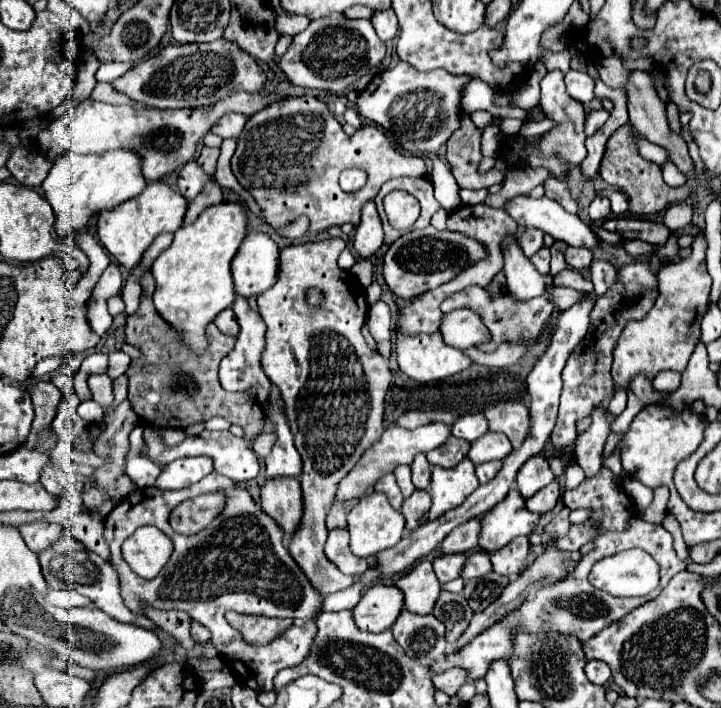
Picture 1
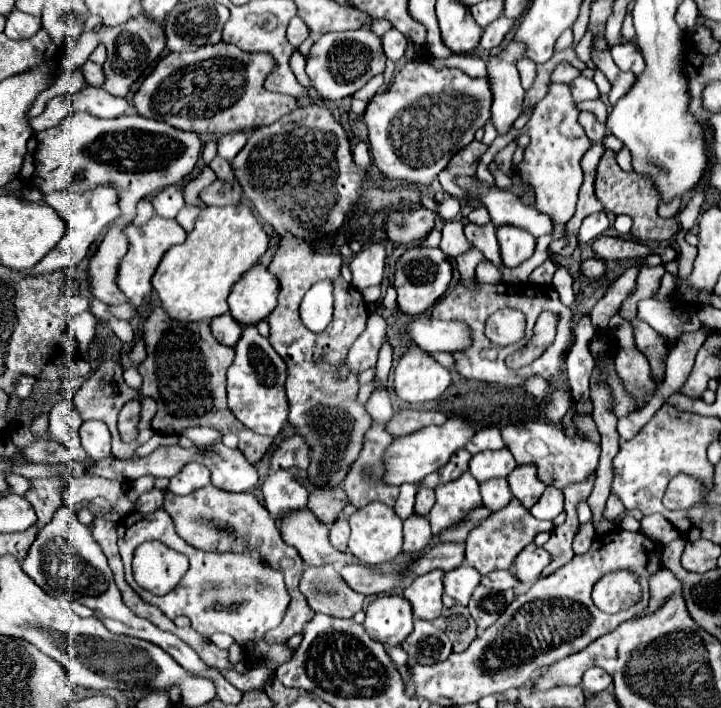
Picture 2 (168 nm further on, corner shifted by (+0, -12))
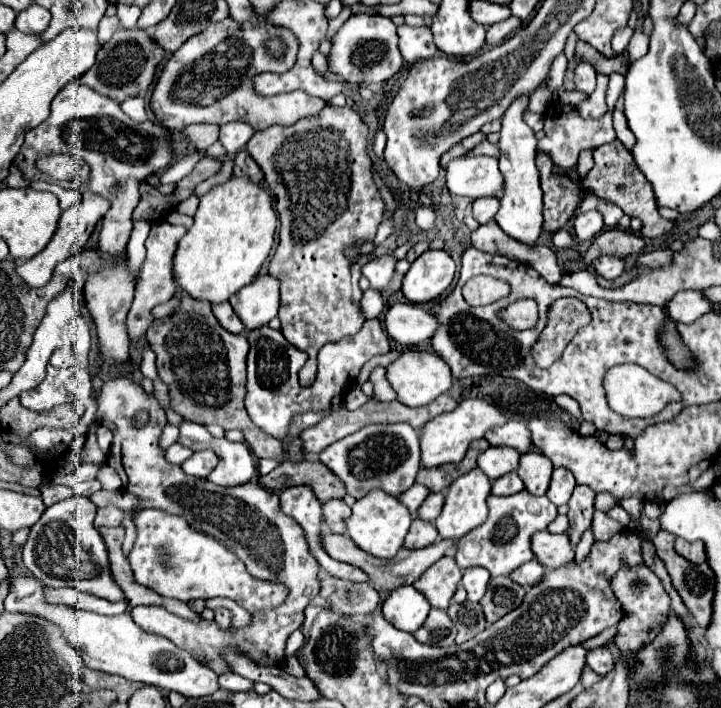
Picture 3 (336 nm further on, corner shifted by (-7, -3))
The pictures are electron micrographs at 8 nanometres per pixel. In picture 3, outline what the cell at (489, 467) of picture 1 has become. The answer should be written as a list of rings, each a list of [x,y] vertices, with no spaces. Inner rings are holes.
[[[512,471],[492,483],[492,495],[514,495],[522,489],[524,489],[524,483],[516,471]]]

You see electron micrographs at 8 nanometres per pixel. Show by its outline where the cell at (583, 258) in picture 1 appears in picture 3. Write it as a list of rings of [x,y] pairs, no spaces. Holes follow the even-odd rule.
[[[604,255],[604,257],[600,257],[600,259],[596,259],[596,263],[592,265],[594,267],[594,271],[598,273],[598,275],[602,275],[604,279],[616,279],[616,277],[620,277],[622,275],[622,271],[624,271],[624,261],[622,259],[618,259],[618,257],[608,257],[608,255]]]

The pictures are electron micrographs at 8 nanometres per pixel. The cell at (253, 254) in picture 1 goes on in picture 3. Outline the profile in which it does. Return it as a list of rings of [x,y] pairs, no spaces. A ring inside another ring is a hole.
[[[272,275],[256,277],[230,297],[234,313],[242,319],[246,331],[264,327],[276,317],[280,307],[280,281]]]

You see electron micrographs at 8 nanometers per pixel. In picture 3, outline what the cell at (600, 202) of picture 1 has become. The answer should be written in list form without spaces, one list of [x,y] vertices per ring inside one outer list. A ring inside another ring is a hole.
[[[598,211],[580,213],[574,219],[574,235],[578,241],[588,241],[588,239],[596,237],[602,231],[602,227],[604,227],[604,223],[602,223]]]

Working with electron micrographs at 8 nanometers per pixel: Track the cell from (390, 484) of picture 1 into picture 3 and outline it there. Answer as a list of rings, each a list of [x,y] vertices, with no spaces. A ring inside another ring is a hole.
[[[406,423],[396,425],[368,425],[332,445],[328,445],[318,459],[342,479],[348,493],[356,499],[364,497],[372,489],[384,489],[386,493],[398,497],[404,493],[404,489],[412,487],[416,473],[420,469],[420,447],[406,447],[404,451],[398,449],[398,445],[410,445],[410,433],[416,433]],[[408,433],[408,435],[404,435]],[[406,439],[406,443],[402,443]],[[406,455],[406,457],[402,457]]]

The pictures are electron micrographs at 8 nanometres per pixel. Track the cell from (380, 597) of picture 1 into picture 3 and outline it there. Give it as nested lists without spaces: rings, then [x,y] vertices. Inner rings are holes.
[[[398,587],[382,605],[382,615],[400,631],[414,633],[428,617],[430,605],[426,597],[410,587]]]

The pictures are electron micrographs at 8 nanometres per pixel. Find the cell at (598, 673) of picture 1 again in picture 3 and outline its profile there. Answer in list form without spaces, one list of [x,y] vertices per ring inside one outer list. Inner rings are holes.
[[[598,647],[598,649],[588,651],[586,663],[588,663],[598,675],[606,675],[606,673],[614,667],[614,657],[612,657],[612,653],[610,653],[608,647]]]

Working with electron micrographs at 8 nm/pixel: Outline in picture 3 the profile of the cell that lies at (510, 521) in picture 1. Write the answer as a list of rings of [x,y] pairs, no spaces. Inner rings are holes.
[[[526,489],[516,495],[510,495],[510,497],[490,495],[488,509],[490,509],[488,519],[458,541],[456,563],[460,569],[484,567],[492,573],[492,577],[510,575],[520,565],[530,561],[534,557],[534,553],[530,549],[530,535],[546,529],[558,515],[556,505],[550,503],[548,497],[530,495]]]

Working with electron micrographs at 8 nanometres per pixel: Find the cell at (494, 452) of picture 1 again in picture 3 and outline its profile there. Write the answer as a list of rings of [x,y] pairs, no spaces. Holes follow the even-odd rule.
[[[490,447],[478,457],[478,467],[494,481],[518,467],[520,453],[510,447]]]

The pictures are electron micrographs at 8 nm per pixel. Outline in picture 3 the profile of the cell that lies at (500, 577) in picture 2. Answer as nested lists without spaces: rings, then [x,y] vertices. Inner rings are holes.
[[[532,559],[532,561],[524,563],[524,567],[516,569],[510,575],[510,579],[516,581],[518,585],[522,585],[522,587],[534,587],[534,585],[538,585],[542,581],[544,575],[546,575],[546,567],[538,559]]]

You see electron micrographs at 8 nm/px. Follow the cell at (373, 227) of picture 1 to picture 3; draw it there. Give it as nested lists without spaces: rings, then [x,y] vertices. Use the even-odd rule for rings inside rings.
[[[374,257],[362,267],[362,275],[370,281],[372,289],[382,291],[390,283],[396,261],[398,261],[396,257]]]

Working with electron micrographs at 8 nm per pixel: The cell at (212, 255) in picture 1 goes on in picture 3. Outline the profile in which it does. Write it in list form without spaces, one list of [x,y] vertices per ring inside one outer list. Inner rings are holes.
[[[232,177],[226,183],[214,185],[206,195],[200,197],[198,211],[194,215],[194,225],[178,243],[174,255],[174,275],[178,287],[194,299],[208,299],[210,303],[228,301],[244,285],[252,283],[258,275],[262,263],[270,255],[276,233],[276,213],[272,209],[272,199],[266,189],[252,183],[248,177]]]

